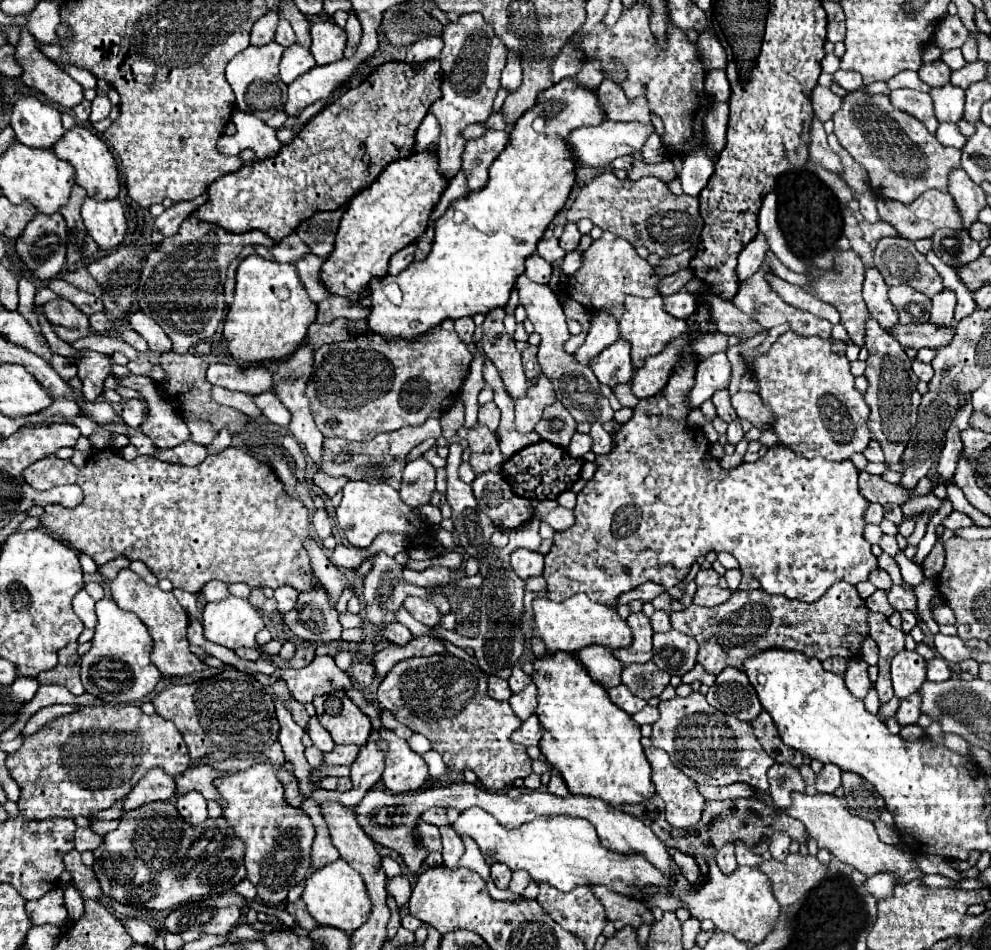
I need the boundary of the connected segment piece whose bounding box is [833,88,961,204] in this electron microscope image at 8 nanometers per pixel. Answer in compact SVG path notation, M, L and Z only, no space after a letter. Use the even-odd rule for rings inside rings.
M865 88L847 92L833 122L839 144L867 170L877 198L911 204L929 188L947 192L947 172L961 164L959 148L939 144L915 116L895 108L885 94L867 94Z

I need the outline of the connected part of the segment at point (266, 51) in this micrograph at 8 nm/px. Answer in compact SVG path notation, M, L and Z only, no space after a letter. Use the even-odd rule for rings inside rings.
M275 40L265 46L249 46L239 52L227 64L227 82L231 84L237 96L237 108L243 112L269 112L269 118L283 110L287 100L287 86L279 78L279 60L283 54L283 46Z

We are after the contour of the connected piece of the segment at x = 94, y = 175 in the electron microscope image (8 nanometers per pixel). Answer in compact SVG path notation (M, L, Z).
M75 126L73 130L69 130L63 140L59 140L59 144L55 144L53 152L69 162L75 168L75 182L85 188L87 196L93 200L113 200L119 196L121 190L121 180L119 180L119 170L117 170L117 162L111 154L111 150L107 148L107 144L97 138L93 132L89 132L83 126Z

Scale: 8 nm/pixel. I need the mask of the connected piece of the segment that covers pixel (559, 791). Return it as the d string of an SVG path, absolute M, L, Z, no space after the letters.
M553 774L551 776L551 782L547 784L547 792L555 794L555 796L569 796L569 790L567 790L567 784L563 782L563 778L559 774Z

